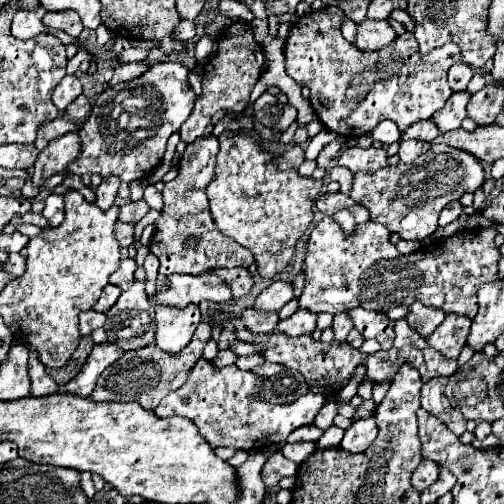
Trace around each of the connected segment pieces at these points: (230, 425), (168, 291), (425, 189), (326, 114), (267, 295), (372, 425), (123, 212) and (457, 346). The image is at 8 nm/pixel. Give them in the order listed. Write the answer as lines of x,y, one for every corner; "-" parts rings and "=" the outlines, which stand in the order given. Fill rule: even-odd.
202,357
196,363
194,371
190,371
188,383
184,383
178,391
166,395
158,403
154,413
158,417
180,415
190,419
200,429
200,435
208,443
212,443
212,447
224,445
224,447
254,451
254,447
262,449
274,443
282,443
294,429
310,425
318,415
318,411
328,401
324,395
311,391
288,404
264,403
250,399
250,395
256,393
265,380
265,377
254,375
251,371
240,371
236,365
216,369
210,361
=
170,275
160,277
158,285
158,301
174,305
174,307
186,307
190,303
226,303
232,299
230,285
220,279
218,275
=
432,145
410,165
384,167
374,173
354,173
350,197
370,211
370,219
388,227
390,233
406,241
422,241
438,229
438,215
442,207
464,193
474,193
484,183
484,169
470,153
448,147
=
324,7
300,17
300,21
290,29
284,51
286,73
296,83
310,89
310,103
318,121
322,121
326,129
358,139
360,135
370,133
380,121
390,119
398,125
400,133
404,133
412,123
426,121
444,107
446,99
452,95
446,73
460,59
458,45
446,43
426,55
420,55
416,37
406,31
382,51
362,51
342,37
342,19
342,11
334,7
-
366,73
390,73
390,77
376,81
370,85
370,91
364,93
-
344,95
362,95
362,99
350,107
=
276,281
256,297
252,307
258,311
280,311
292,297
294,297
294,291
290,283
=
374,417
368,419
358,419
346,433
344,439
340,443
342,449
348,449
352,453
360,453
366,451
366,447
376,439
378,435
378,425
=
136,201
136,203
126,203
126,205
122,205
120,207
120,223
130,223
130,225
136,225
146,213
150,211
150,207
148,207
148,203
144,203
144,201
=
446,315
444,323
426,339
430,347
440,351
442,355
450,355
450,359
458,359
462,347
466,345
468,331
470,331
470,319
462,315

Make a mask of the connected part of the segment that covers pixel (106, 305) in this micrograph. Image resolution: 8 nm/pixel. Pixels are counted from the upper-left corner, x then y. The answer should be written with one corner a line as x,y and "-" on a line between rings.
106,285
104,291
102,291
102,299
96,303
94,311
104,311
104,313
106,313
106,311
118,301
120,293
122,293
120,287
116,287
116,285

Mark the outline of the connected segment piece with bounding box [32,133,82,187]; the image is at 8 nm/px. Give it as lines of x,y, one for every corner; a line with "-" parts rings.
66,133
54,141
48,143
48,147
38,155
36,159
36,173
32,183
36,187
42,187
46,179
52,175
64,171
80,153
80,135
78,133

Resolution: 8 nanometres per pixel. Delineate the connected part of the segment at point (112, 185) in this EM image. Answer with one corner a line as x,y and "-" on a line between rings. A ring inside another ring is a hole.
114,177
102,179
100,187
96,189
96,205
98,205
102,211
106,211
106,209
110,209
110,207
114,205
118,187
120,187
120,179
114,179

